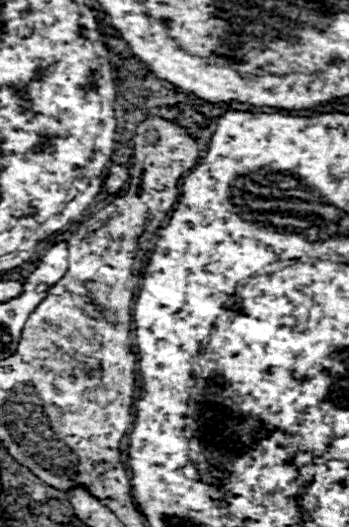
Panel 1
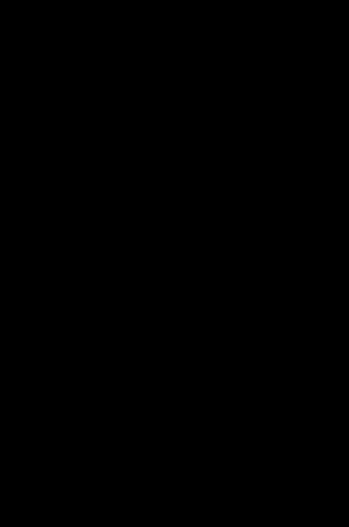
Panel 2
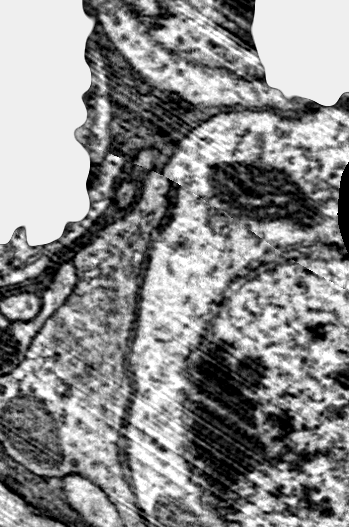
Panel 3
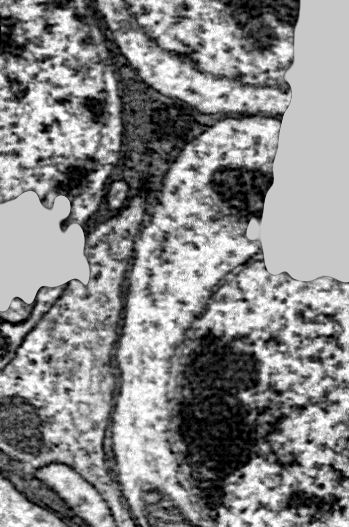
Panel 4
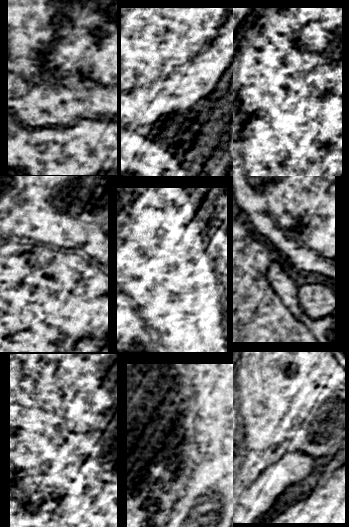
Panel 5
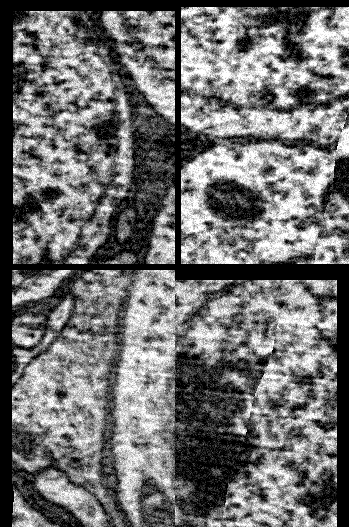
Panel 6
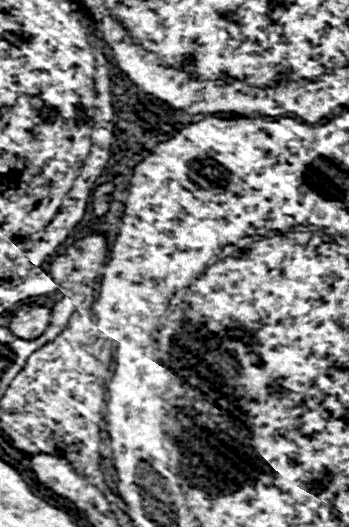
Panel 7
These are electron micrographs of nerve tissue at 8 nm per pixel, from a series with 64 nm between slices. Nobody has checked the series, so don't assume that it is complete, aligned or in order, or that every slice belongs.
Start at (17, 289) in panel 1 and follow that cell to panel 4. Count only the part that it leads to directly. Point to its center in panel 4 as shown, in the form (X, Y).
(15, 307)

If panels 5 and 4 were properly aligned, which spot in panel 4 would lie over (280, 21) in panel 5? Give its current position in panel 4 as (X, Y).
(60, 13)

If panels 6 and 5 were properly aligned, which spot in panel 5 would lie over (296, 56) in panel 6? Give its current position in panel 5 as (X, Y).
(63, 38)

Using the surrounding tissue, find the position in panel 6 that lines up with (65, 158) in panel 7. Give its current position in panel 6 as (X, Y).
(87, 188)

